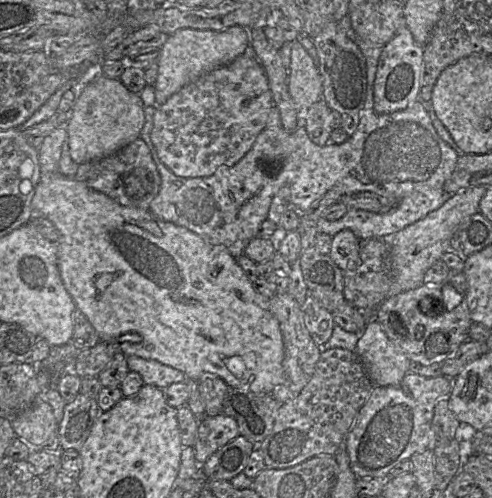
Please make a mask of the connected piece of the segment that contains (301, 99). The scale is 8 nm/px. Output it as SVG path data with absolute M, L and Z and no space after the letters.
M298 39L290 42L291 60L288 67L288 91L297 112L306 111L322 99L322 78L313 59Z

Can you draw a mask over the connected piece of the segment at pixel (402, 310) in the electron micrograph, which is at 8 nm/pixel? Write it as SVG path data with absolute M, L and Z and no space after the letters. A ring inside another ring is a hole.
M426 285L389 296L375 312L375 320L378 321L388 338L402 351L412 362L423 366L434 363L444 363L459 346L469 340L469 330L473 321L470 316L467 301L462 301L455 306L442 299L442 290L445 285ZM424 298L432 298L437 301L436 315L428 315L421 311L420 302Z

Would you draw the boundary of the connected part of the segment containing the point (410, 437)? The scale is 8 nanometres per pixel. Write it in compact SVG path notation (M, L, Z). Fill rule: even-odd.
M408 372L400 385L374 386L345 438L352 471L358 478L388 478L389 472L415 453L436 446L432 419L437 402L449 398L454 378L426 378Z

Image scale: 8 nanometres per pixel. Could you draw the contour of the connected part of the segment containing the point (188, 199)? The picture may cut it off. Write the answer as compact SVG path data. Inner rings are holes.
M348 13L338 23L338 27L360 48L367 64L367 98L360 112L360 122L356 132L342 144L329 142L327 145L319 146L310 140L305 127L302 125L298 126L293 132L287 132L282 126L279 110L273 105L265 127L258 134L251 149L235 165L221 166L213 175L208 177L183 178L173 174L158 158L151 141L156 105L145 106L145 120L139 138L148 146L161 178L159 192L149 207L149 211L155 217L185 227L213 245L223 245L234 258L238 258L244 254L249 241L256 237L261 223L268 218L268 211L273 197L283 187L290 189L291 206L300 213L306 212L337 183L343 184L346 193L373 192L389 200L395 200L396 207L387 213L378 214L367 210L349 209L339 220L330 221L321 217L316 223L318 233L335 236L341 230L349 229L360 240L382 239L389 234L401 231L423 219L430 212L439 209L453 195L445 191L444 184L455 170L460 153L439 136L428 111L419 99L402 111L388 114L380 114L375 111L374 83L378 67L378 63L376 63L378 46L385 45L367 44L359 39L352 28Z

